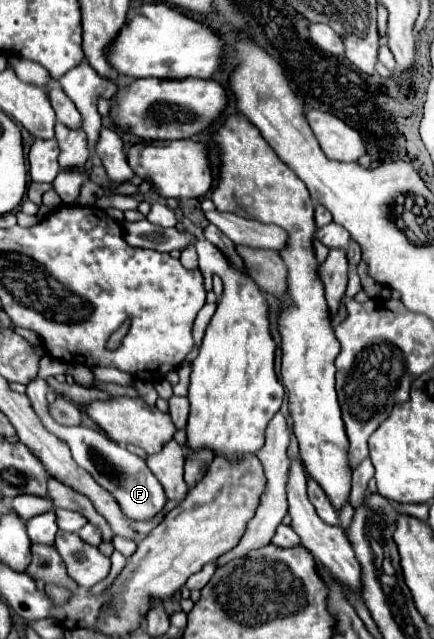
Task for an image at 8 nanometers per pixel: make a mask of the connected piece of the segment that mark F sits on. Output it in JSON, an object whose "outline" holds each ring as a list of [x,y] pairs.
{"outline":[[[43,379],[31,381],[27,385],[27,397],[33,405],[33,411],[39,415],[41,423],[61,441],[65,441],[71,449],[71,455],[75,459],[75,463],[79,467],[83,467],[105,491],[109,491],[115,501],[119,503],[119,507],[123,509],[123,515],[133,519],[133,521],[151,521],[167,503],[165,491],[161,487],[161,483],[157,481],[157,477],[151,473],[151,469],[145,465],[145,461],[141,457],[137,457],[135,453],[129,453],[123,445],[111,441],[107,435],[89,429],[89,427],[65,427],[59,425],[47,411],[47,383]]]}

